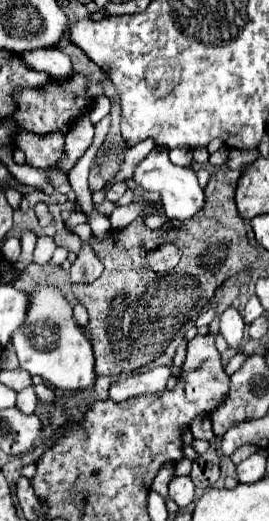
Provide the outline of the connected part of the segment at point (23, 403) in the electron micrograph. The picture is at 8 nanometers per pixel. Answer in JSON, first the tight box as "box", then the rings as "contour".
{"box":[17,385,37,415],"contour":[[[33,385],[17,393],[17,409],[21,409],[25,415],[33,415],[35,407],[37,407],[37,393]]]}

